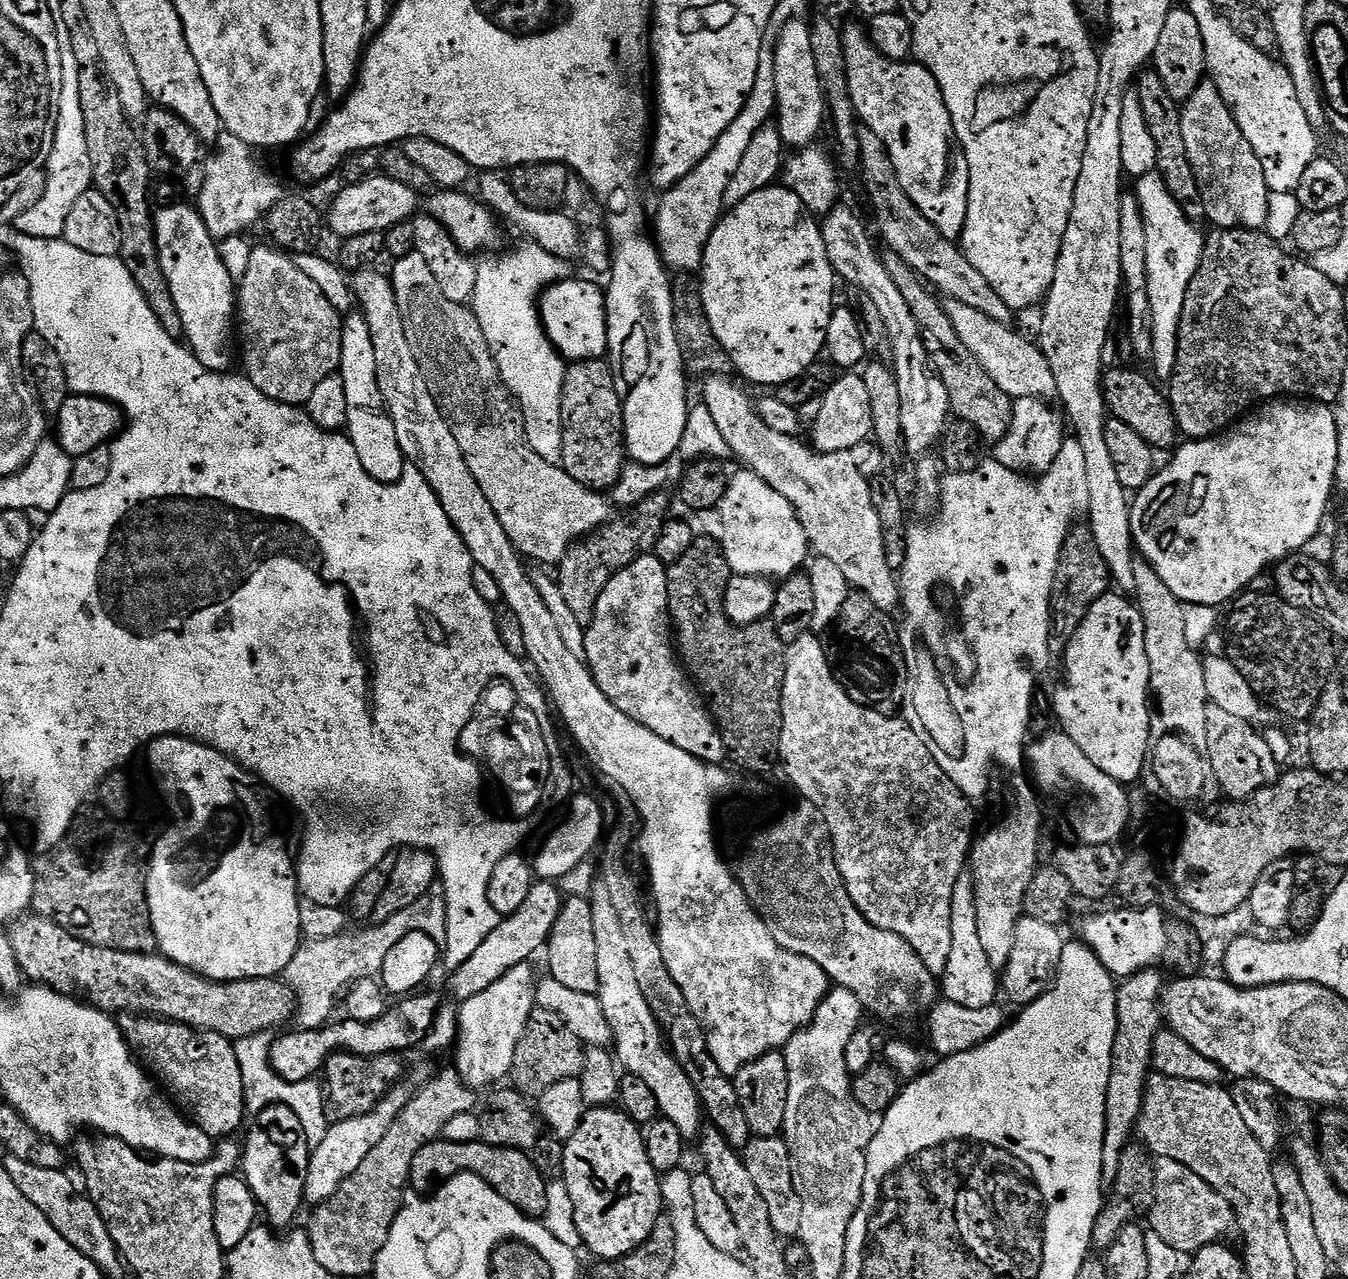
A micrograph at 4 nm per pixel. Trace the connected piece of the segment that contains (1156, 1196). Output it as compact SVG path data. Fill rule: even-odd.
M1157 1157L1153 1161L1155 1170L1152 1198L1149 1201L1151 1231L1154 1231L1168 1246L1188 1255L1195 1254L1208 1244L1217 1243L1231 1227L1235 1227L1235 1212L1228 1198L1215 1193L1204 1180L1199 1180L1188 1167L1176 1159ZM1194 1200L1202 1203L1202 1208L1194 1208Z

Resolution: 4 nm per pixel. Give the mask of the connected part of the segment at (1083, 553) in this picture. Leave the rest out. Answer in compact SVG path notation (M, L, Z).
M1073 527L1068 540L1060 551L1060 565L1056 571L1056 584L1052 587L1052 631L1061 641L1071 640L1072 635L1082 626L1082 618L1098 602L1098 598L1109 595L1110 573L1108 564L1099 552L1098 542L1087 527Z

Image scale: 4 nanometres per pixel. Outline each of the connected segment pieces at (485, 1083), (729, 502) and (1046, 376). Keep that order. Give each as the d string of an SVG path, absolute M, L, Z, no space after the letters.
M531 963L514 966L490 990L482 994L474 994L474 998L463 1001L459 1005L459 1036L456 1038L455 1071L459 1072L464 1083L473 1090L491 1089L500 1079L507 1077L512 1071L514 1054L518 1050L518 1042L524 1036L524 1029L529 1027L528 1020L534 1013L534 989L538 976L532 973Z
M740 470L729 479L718 512L724 515L722 551L735 575L787 578L805 567L810 543L802 522L790 501L767 485L757 472Z
M952 302L947 305L950 321L957 328L962 345L988 372L990 378L997 383L999 391L1013 401L1039 401L1039 396L1057 395L1054 372L1050 362L1044 357L1039 343L1023 340L1015 327L1008 327L1002 322L996 322L981 310L973 306Z

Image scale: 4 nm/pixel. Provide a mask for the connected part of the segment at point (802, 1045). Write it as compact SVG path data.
M836 986L831 989L833 992L823 1001L817 1003L816 1014L812 1017L812 1023L807 1028L799 1031L796 1035L788 1039L788 1045L782 1049L786 1058L786 1070L788 1071L788 1097L786 1098L786 1114L784 1115L784 1127L782 1129L782 1139L788 1147L788 1163L792 1166L792 1185L794 1190L802 1200L802 1224L800 1232L850 1232L856 1219L856 1211L860 1209L860 1205L856 1203L856 1196L862 1198L862 1190L864 1189L864 1179L866 1178L866 1154L870 1142L874 1142L874 1134L878 1127L878 1120L871 1112L867 1112L859 1102L853 1092L853 1073L847 1068L847 1046L853 1035L861 1031L862 1024L860 1019L866 1016L864 1007L858 1002L858 998L854 998L854 994L850 994L850 990Z

